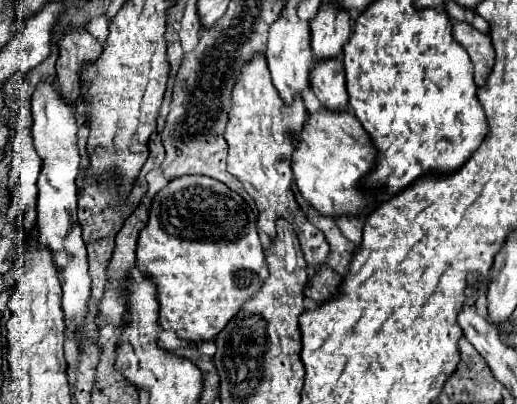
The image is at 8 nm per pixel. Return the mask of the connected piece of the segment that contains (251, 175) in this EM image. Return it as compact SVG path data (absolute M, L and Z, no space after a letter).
M255 54L237 76L237 82L231 92L231 110L229 122L225 126L225 140L229 144L227 156L227 170L235 176L249 196L255 200L259 210L259 228L271 238L275 234L275 220L285 218L293 224L305 260L309 266L321 266L329 256L329 244L321 230L317 230L299 204L295 202L295 194L291 190L293 174L291 174L291 154L293 154L293 140L289 138L289 128L301 128L303 120L307 118L307 110L303 98L297 96L291 106L287 106L277 90L271 84L267 60L263 54Z

